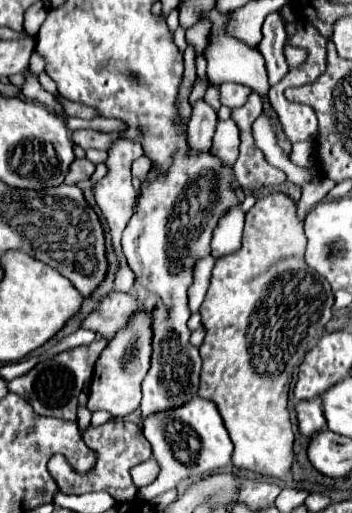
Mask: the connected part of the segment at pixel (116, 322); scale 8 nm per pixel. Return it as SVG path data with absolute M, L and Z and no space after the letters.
M112 292L98 304L98 308L94 308L86 316L82 328L96 330L100 336L110 338L120 326L128 322L130 314L134 312L136 312L136 302L132 300L132 296L124 292Z

